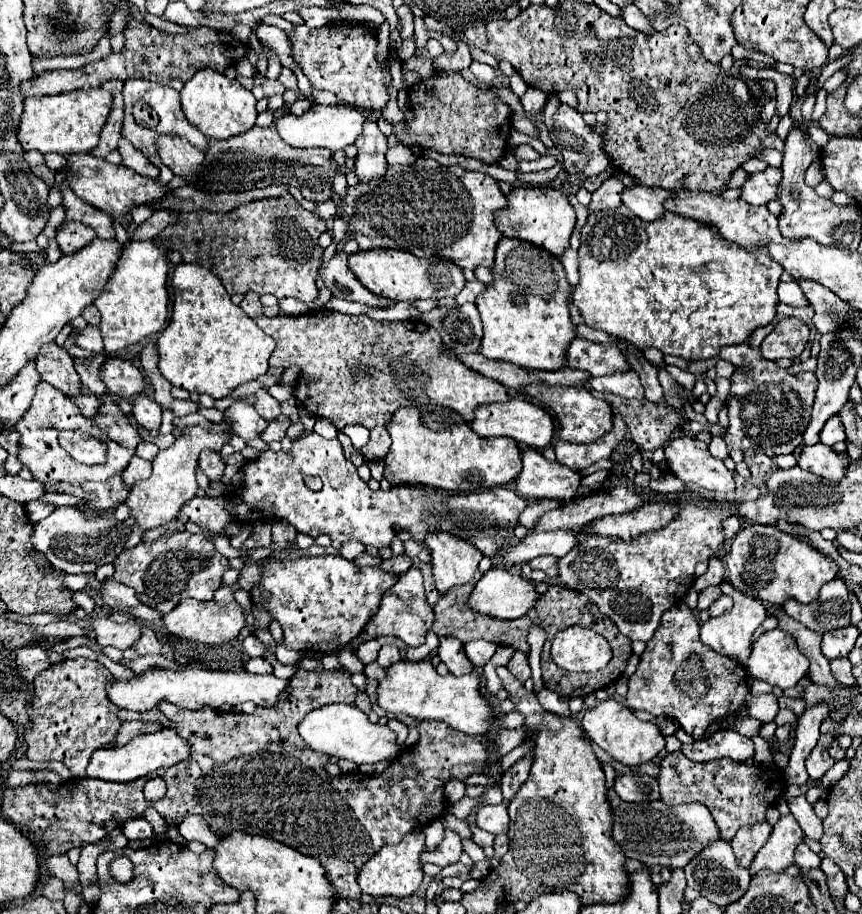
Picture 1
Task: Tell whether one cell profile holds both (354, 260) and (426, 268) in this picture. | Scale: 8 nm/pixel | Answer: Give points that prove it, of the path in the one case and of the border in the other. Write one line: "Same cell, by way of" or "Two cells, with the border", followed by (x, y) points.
Same cell, by way of (378, 266)

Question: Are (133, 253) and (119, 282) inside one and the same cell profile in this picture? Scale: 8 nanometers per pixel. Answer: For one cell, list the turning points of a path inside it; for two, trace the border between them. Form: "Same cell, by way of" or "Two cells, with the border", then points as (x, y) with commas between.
Same cell, by way of (129, 269)

